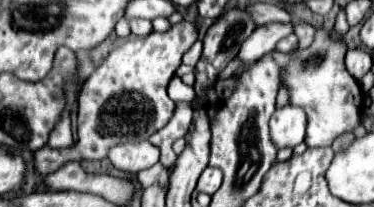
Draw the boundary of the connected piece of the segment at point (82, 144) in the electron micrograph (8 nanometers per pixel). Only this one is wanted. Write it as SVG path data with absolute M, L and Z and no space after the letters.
M183 21L183 23L173 25L173 29L169 29L167 33L153 31L147 37L131 37L121 47L111 51L109 57L85 81L83 91L80 91L77 111L77 145L71 147L71 149L61 149L61 151L51 149L51 147L43 147L43 149L35 151L33 153L35 171L39 175L47 175L47 173L53 173L55 169L59 169L63 163L67 163L71 159L81 159L81 157L83 159L105 159L111 147L127 143L127 141L145 141L155 131L165 127L167 121L173 117L173 111L175 111L175 103L167 95L167 83L175 75L183 53L195 43L195 39L197 39L195 25Z

